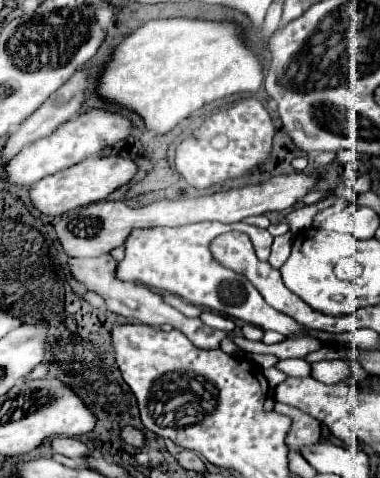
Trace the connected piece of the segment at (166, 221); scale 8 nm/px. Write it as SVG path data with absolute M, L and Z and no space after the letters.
M301 172L301 174L289 174L289 176L273 176L271 180L257 184L257 186L233 188L227 192L217 192L217 194L199 196L191 200L159 200L159 202L153 202L149 206L139 206L139 208L131 208L125 202L97 202L97 204L69 212L67 218L55 226L55 232L63 250L69 256L75 256L75 258L101 256L101 254L109 254L113 248L123 246L135 228L185 226L185 224L195 224L195 222L205 222L205 220L231 224L247 216L291 208L299 198L303 198L313 188L313 184L315 184L315 178L307 172Z

